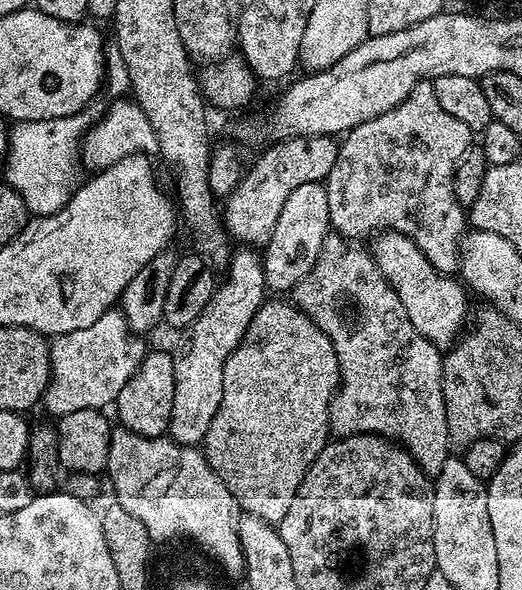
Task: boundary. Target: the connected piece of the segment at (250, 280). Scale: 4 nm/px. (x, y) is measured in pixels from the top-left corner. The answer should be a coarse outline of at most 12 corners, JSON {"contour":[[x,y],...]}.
{"contour":[[231,253],[183,329],[167,435],[203,445],[222,370],[265,303],[264,262]]}

